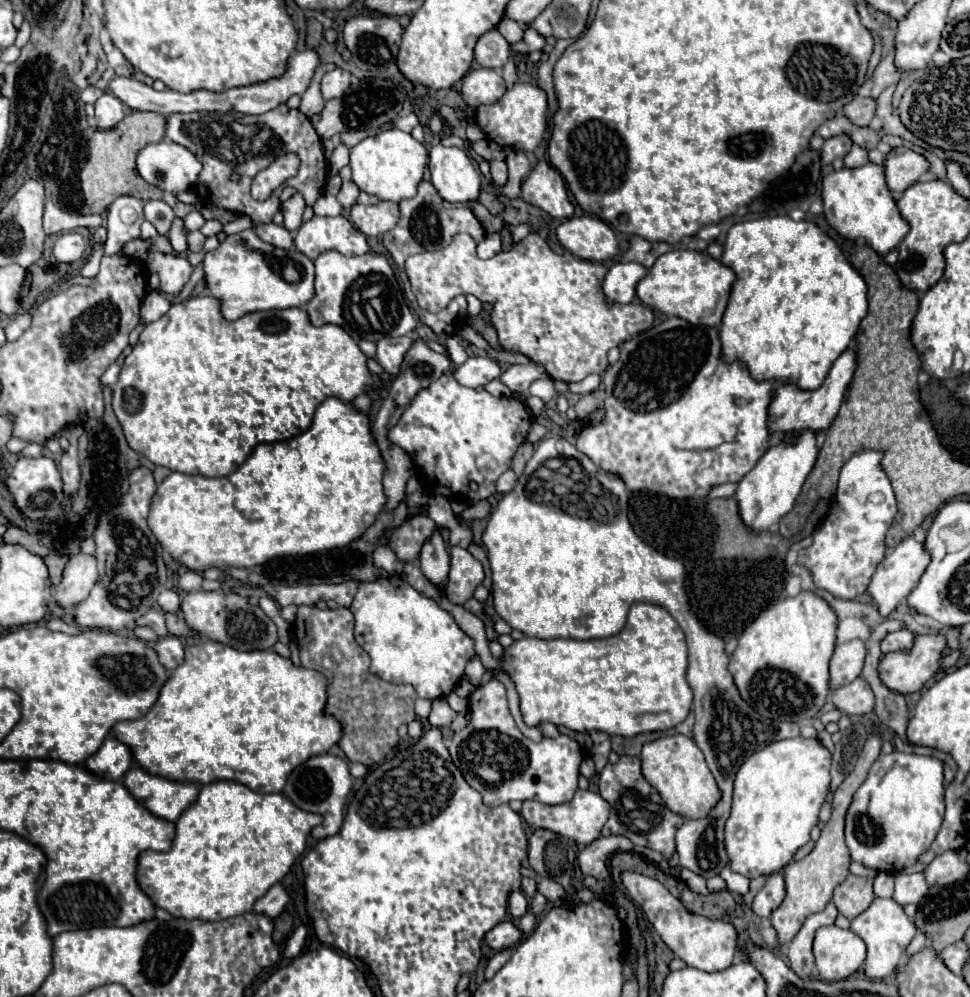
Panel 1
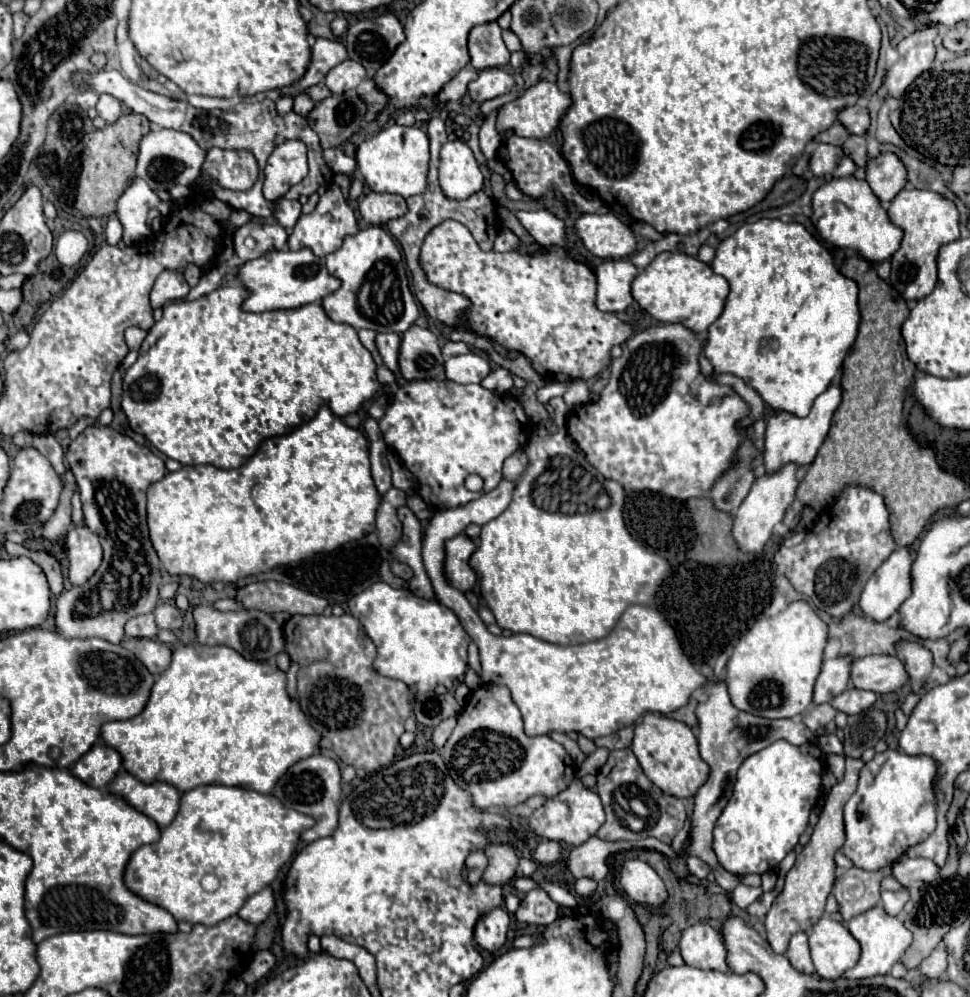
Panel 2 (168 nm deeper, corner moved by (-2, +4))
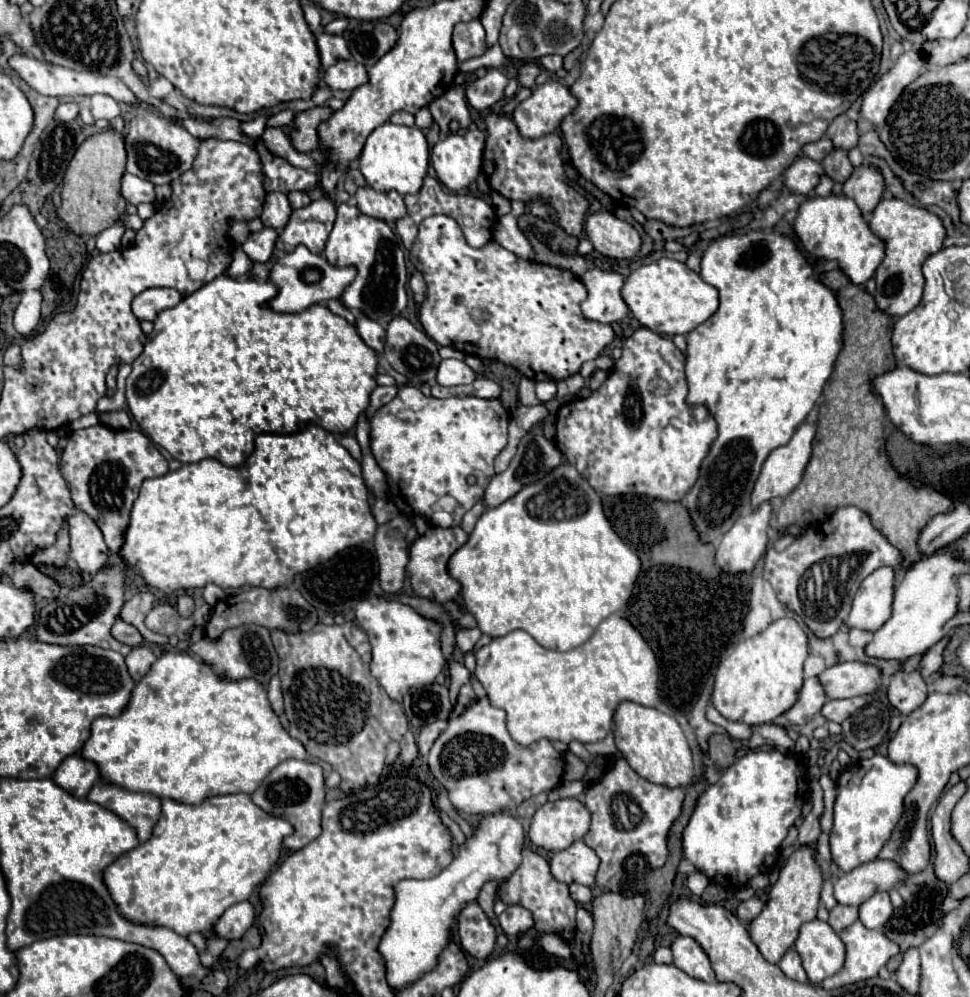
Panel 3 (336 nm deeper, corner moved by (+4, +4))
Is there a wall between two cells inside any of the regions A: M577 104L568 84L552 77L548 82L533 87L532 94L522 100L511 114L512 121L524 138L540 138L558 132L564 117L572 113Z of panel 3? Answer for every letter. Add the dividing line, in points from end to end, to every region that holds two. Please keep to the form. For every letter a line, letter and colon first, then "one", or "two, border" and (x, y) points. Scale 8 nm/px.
A: one

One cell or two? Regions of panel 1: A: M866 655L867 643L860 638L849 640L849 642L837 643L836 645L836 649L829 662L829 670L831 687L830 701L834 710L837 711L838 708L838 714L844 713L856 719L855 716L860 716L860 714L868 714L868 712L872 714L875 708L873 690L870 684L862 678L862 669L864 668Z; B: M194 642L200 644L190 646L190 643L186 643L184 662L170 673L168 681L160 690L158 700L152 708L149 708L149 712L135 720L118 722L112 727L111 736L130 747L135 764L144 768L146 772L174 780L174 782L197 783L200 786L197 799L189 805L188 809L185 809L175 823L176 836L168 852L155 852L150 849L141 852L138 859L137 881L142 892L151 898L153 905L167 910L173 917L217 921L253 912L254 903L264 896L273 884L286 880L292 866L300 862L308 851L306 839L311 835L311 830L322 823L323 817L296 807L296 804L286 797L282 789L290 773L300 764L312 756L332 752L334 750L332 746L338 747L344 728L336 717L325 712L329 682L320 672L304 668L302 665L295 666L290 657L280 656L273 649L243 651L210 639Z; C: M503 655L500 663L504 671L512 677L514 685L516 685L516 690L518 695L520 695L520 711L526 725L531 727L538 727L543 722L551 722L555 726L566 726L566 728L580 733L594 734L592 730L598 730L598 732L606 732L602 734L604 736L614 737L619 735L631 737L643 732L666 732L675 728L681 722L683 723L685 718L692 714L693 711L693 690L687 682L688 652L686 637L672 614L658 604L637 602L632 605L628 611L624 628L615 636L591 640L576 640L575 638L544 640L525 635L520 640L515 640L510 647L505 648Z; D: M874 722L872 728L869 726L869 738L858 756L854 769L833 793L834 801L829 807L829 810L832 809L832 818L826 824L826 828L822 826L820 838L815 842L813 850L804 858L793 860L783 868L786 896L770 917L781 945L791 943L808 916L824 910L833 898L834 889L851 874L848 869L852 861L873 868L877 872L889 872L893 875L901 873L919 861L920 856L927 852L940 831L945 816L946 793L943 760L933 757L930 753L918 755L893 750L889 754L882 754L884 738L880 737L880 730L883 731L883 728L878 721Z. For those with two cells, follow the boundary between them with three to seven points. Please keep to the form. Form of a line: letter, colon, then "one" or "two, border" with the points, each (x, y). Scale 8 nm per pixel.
A: two, border (861, 675), (858, 675), (850, 682), (839, 685), (831, 691)
B: two, border (200, 786), (203, 783), (216, 779), (231, 779), (239, 781), (255, 791), (281, 792)
C: one
D: two, border (881, 753), (868, 771), (865, 780), (853, 794), (844, 816), (844, 842), (853, 860)

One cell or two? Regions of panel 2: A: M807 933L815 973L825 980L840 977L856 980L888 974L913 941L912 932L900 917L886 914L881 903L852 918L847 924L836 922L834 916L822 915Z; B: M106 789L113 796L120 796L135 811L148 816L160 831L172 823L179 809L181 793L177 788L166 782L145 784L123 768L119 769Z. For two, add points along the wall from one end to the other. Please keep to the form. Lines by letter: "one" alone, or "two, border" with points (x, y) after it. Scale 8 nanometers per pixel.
A: two, border (846, 924), (847, 930), (859, 944), (860, 951), (856, 963), (840, 976)
B: one

